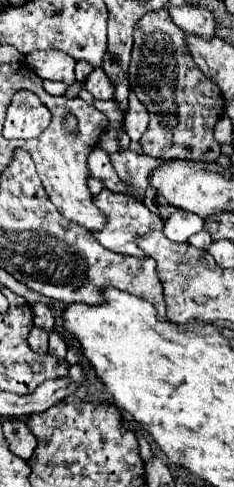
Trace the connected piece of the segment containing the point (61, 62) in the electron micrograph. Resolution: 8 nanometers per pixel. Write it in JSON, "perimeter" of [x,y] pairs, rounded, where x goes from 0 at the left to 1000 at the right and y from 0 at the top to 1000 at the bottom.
{"perimeter":[[[145,105],[111,113],[111,133],[179,162],[256,166],[274,175],[316,175],[316,121],[265,105]]]}

